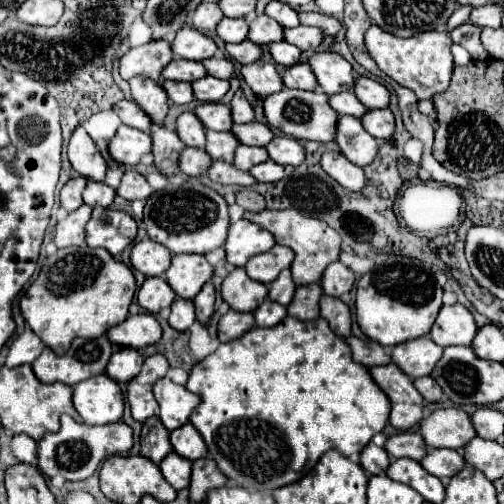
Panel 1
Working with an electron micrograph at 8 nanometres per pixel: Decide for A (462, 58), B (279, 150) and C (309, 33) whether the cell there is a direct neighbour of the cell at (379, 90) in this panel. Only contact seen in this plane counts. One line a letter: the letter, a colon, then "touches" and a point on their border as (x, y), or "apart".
A: apart
B: apart
C: apart

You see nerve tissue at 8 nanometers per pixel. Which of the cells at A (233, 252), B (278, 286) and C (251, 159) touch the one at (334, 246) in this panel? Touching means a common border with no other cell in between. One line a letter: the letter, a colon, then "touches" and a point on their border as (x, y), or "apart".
A: touches (262, 228)
B: touches (292, 277)
C: apart

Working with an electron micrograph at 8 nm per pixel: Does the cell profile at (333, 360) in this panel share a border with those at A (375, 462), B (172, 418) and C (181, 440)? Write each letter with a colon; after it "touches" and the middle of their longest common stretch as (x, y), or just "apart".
A: touches (362, 449)
B: touches (197, 395)
C: touches (200, 436)

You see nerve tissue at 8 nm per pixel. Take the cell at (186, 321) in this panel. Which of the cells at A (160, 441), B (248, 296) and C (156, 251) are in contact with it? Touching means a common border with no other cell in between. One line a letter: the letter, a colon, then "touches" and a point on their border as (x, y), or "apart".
A: apart
B: apart
C: apart

